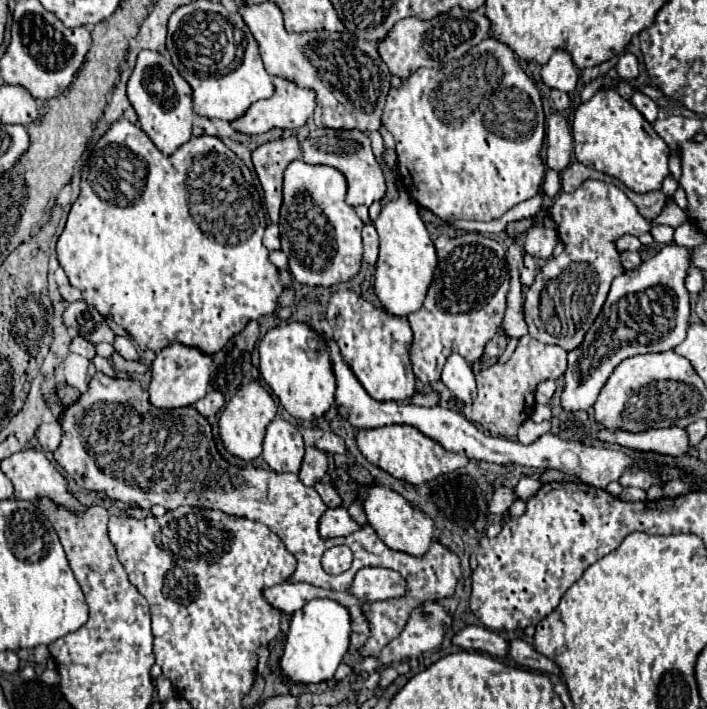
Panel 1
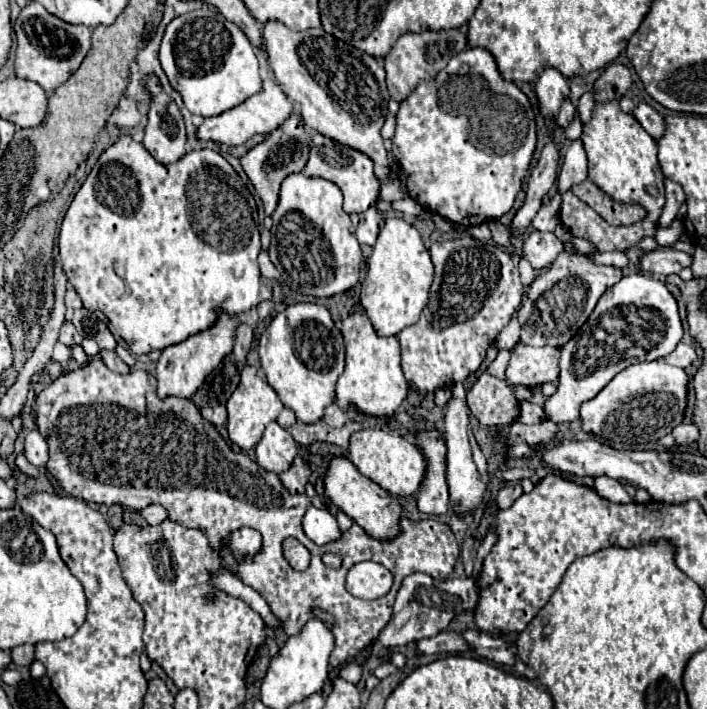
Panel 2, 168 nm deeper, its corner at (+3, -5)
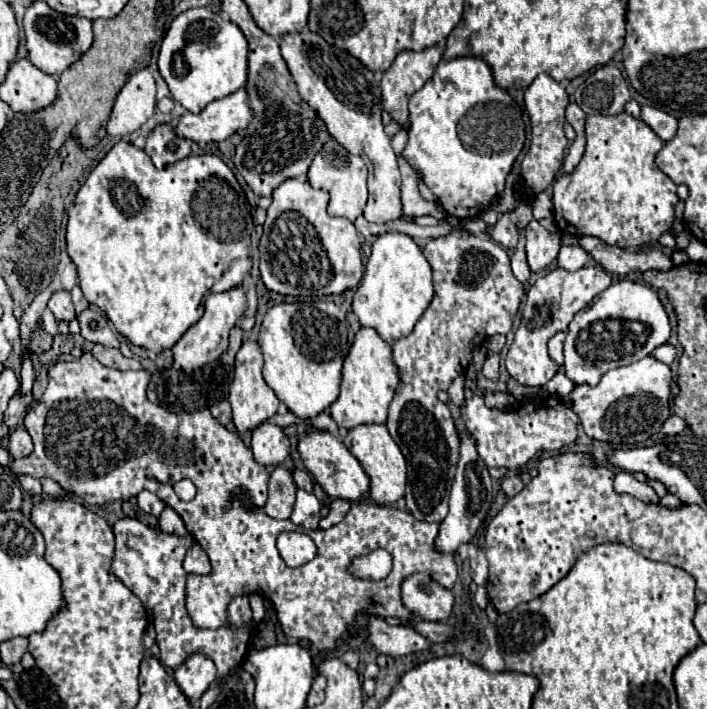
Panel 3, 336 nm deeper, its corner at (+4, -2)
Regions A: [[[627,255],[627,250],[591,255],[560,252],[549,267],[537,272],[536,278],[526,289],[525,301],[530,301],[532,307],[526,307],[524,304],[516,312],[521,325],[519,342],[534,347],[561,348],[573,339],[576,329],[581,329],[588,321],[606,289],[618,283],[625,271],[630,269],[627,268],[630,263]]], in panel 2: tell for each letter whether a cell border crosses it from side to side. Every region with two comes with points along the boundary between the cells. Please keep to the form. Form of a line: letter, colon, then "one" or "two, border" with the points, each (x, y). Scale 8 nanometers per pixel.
A: two, border (590, 255), (598, 263), (613, 264), (624, 271)

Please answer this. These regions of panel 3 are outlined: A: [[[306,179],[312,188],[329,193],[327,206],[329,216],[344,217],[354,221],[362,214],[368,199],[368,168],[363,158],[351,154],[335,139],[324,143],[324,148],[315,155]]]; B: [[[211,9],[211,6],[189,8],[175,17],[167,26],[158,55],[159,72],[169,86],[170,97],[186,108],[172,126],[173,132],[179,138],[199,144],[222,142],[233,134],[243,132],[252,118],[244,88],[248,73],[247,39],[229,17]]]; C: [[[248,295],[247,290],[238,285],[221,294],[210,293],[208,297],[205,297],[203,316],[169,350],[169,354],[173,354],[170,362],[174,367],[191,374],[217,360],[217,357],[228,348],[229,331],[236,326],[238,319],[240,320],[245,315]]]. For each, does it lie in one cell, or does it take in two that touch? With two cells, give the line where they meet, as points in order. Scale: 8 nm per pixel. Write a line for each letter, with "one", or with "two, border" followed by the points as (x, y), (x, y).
A: one
B: two, border (243, 88), (241, 87), (227, 95), (213, 99), (196, 113), (186, 111)
C: one

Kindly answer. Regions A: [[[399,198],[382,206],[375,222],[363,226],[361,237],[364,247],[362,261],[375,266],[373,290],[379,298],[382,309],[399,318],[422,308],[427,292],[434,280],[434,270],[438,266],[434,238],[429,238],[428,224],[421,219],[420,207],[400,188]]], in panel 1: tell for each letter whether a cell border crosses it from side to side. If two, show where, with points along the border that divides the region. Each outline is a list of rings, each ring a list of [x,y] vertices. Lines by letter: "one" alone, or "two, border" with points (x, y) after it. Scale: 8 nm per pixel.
A: two, border (373, 222), (379, 242), (374, 265)

